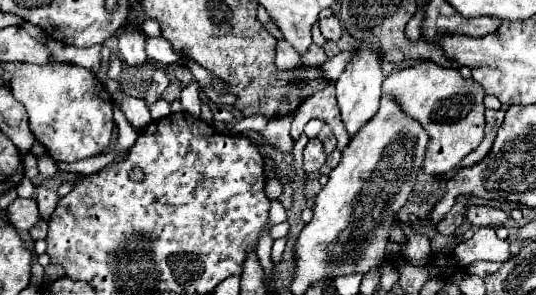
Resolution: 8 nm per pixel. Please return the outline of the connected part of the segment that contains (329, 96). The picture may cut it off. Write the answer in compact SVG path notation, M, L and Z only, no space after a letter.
M329 80L327 86L323 90L319 90L319 94L309 96L301 108L295 112L295 120L291 126L291 136L297 140L299 134L305 128L305 122L309 122L311 118L319 118L323 122L327 122L333 128L333 134L337 138L337 150L343 150L349 144L349 134L345 130L345 124L341 120L341 112L337 106L337 98L335 98L335 82Z

